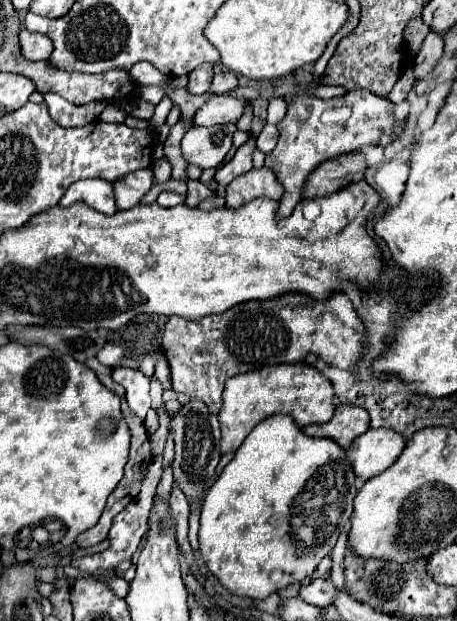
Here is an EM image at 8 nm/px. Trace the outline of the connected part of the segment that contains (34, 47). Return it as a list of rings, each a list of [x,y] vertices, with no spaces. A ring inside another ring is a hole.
[[[20,32],[20,48],[28,60],[48,60],[52,54],[52,40],[38,32]]]

